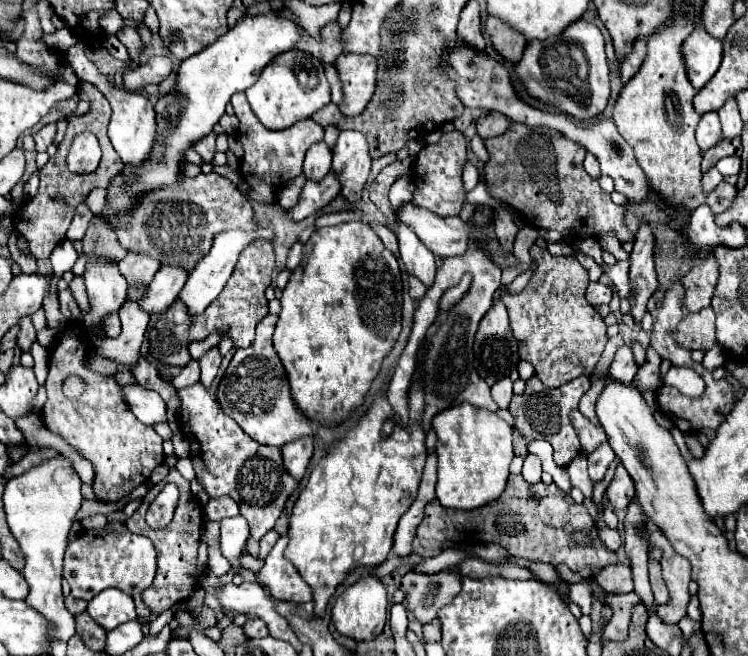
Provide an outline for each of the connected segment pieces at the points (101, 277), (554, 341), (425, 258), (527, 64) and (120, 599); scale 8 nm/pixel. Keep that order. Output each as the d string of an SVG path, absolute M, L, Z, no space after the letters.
M87 255L87 267L83 273L91 313L83 317L83 327L93 329L103 325L101 319L105 313L117 311L127 299L127 281L119 273L119 263L109 263L95 255Z
M537 245L531 247L531 257L539 263L539 267L527 287L519 295L501 295L501 299L509 311L515 339L519 339L521 359L529 361L535 367L535 375L545 387L561 387L563 383L569 383L581 375L591 375L607 343L607 325L597 309L585 301L589 277L575 257L555 257L547 249L541 249Z
M399 221L399 229L397 229L397 239L399 239L399 253L405 263L405 269L409 273L413 273L415 277L419 277L429 287L433 283L435 271L437 271L435 255L401 221Z
M585 19L573 21L561 31L561 35L527 43L515 73L531 97L537 97L577 119L595 117L605 109L609 99L609 67L603 51L603 35Z
M105 589L97 597L89 601L87 613L107 631L115 629L117 625L137 619L133 599L117 589Z

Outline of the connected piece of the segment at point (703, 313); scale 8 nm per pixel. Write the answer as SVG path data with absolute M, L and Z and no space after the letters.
M701 309L699 313L689 313L679 325L677 341L687 349L709 351L715 345L715 313L713 313L713 309Z

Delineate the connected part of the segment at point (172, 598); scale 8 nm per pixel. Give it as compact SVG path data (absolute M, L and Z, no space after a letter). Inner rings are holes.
M171 467L171 469L169 469L169 475L167 475L161 483L153 485L153 487L147 491L147 495L141 499L139 509L133 513L133 517L127 519L125 525L127 525L127 529L133 531L133 533L149 537L149 539L153 541L153 545L155 545L155 551L157 551L157 575L155 575L153 585L143 593L143 601L147 603L147 607L149 607L151 611L155 611L155 613L161 613L161 611L173 607L177 601L187 601L187 599L191 597L191 593L195 591L195 583L189 583L189 577L187 577L187 575L189 575L189 573L193 571L193 567L195 567L197 547L199 547L199 543L201 543L201 529L203 529L203 525L205 525L203 509L201 509L201 505L197 503L197 499L193 497L191 487L189 487L189 481L187 481L175 467ZM167 483L175 483L175 485L179 487L179 491L181 491L181 499L179 499L181 503L179 503L177 515L179 515L179 513L183 515L183 535L181 535L181 531L175 531L173 527L151 529L151 527L145 523L145 511L147 511L147 507L151 505L151 501L155 499L155 495L157 495Z

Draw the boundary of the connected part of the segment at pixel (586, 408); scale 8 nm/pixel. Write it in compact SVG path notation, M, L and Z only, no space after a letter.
M599 379L599 381L581 397L581 403L579 403L579 411L581 411L591 423L597 421L597 417L595 417L595 399L597 399L597 395L601 393L601 387L603 387L603 381Z

